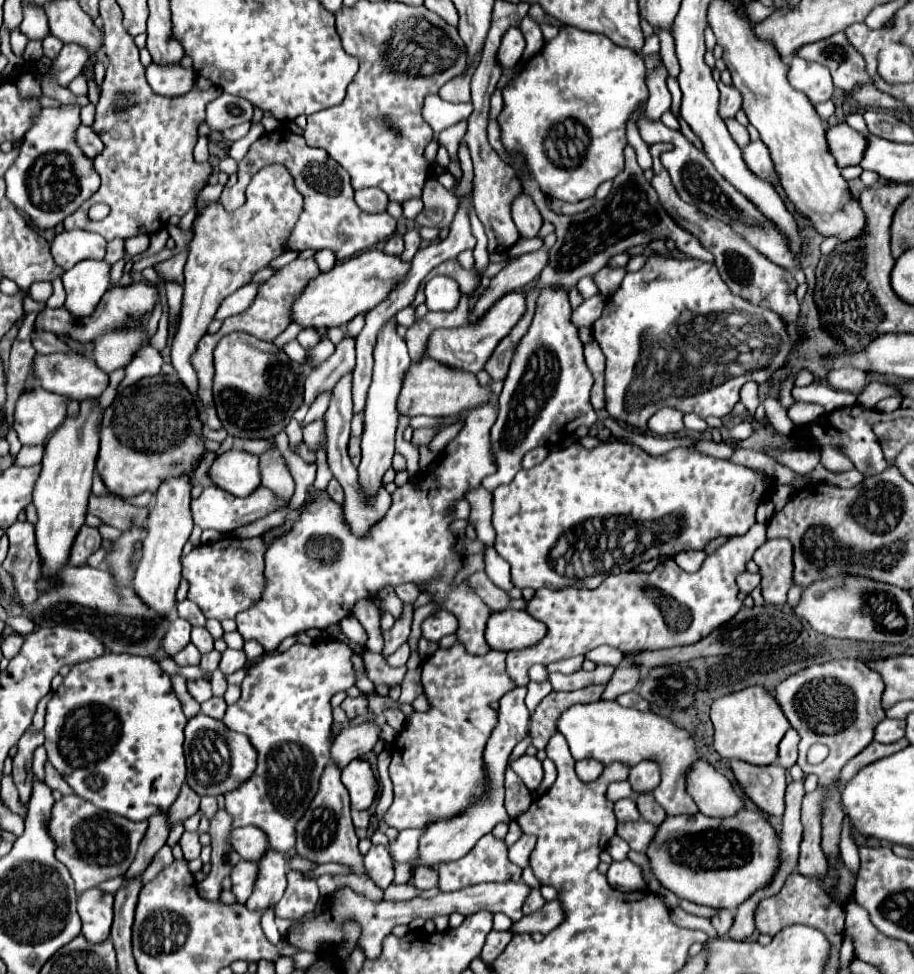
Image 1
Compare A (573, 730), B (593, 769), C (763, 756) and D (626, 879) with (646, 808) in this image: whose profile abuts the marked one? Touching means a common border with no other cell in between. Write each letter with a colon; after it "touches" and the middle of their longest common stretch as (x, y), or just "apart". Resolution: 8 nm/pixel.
A: touches (659, 803)
B: apart
C: apart
D: apart

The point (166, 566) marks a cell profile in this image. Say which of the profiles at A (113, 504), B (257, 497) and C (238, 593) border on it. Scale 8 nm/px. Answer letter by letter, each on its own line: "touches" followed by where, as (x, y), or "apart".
A: touches (147, 515)
B: touches (191, 513)
C: touches (181, 567)

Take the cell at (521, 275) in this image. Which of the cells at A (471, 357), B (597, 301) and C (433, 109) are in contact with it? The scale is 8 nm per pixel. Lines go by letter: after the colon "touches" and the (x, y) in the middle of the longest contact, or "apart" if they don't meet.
A: touches (493, 303)
B: apart
C: apart

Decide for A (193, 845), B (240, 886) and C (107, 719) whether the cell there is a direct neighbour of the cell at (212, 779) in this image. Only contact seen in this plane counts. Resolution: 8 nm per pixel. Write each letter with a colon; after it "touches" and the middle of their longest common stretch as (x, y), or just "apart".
A: apart
B: apart
C: touches (183, 751)

